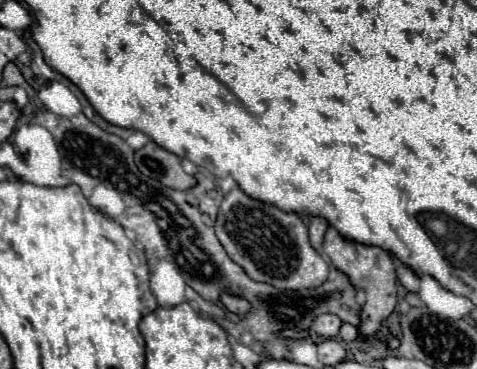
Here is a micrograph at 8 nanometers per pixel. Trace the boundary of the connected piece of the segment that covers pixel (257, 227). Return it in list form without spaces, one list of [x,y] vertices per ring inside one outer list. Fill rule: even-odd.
[[[233,188],[223,198],[215,222],[215,234],[227,256],[257,282],[271,284],[279,290],[305,290],[321,286],[327,280],[329,266],[309,244],[307,226],[301,216],[253,200],[239,188]]]

